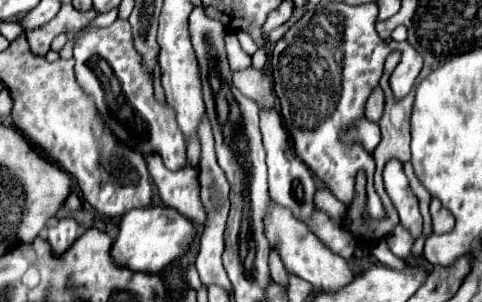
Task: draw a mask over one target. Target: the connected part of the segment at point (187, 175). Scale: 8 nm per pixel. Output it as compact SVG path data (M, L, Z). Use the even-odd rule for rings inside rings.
M147 152L145 156L149 174L157 186L163 204L177 208L181 214L189 216L195 224L205 226L207 210L201 202L201 182L193 166L183 166L179 170L165 168L157 152Z

